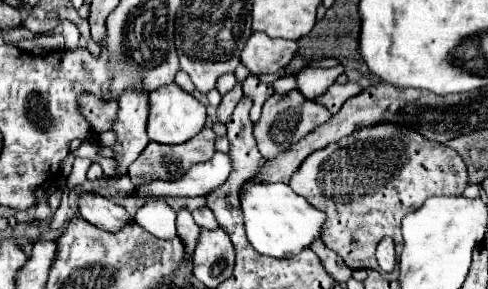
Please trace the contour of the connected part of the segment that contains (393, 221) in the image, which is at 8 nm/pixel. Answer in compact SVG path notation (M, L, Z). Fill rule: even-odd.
M378 122L368 128L360 128L338 142L328 144L322 150L312 152L298 172L290 180L290 188L304 196L314 208L326 212L326 232L322 232L322 242L334 250L348 268L372 268L380 272L376 262L376 246L382 238L390 236L396 242L396 254L402 252L402 230L400 222L406 214L418 210L430 196L460 196L468 186L466 166L458 152L452 148L430 142L420 132L410 130L392 122Z

